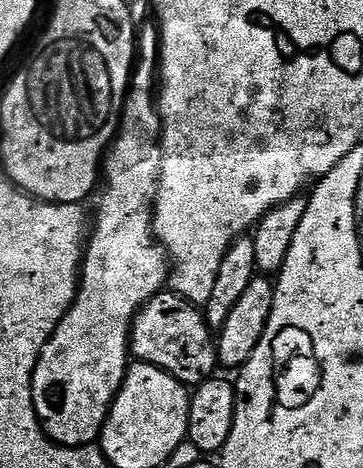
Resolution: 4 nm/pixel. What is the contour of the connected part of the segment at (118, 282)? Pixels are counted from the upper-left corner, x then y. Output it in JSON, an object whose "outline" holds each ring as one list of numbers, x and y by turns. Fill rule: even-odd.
{"outline":[[141,27,135,45,138,55,134,60,128,95,124,97,122,127,102,161,103,187,98,192,96,229,93,232,91,229,86,240,76,301,46,342,32,375,36,417,43,423,44,433,54,443,67,448,87,448,99,441,108,411,112,409,114,398,128,372,132,320,147,300,165,291,170,280,168,254,152,235,152,205,159,179,158,137,162,131,158,100,154,95,158,88,159,31,155,27]]}

